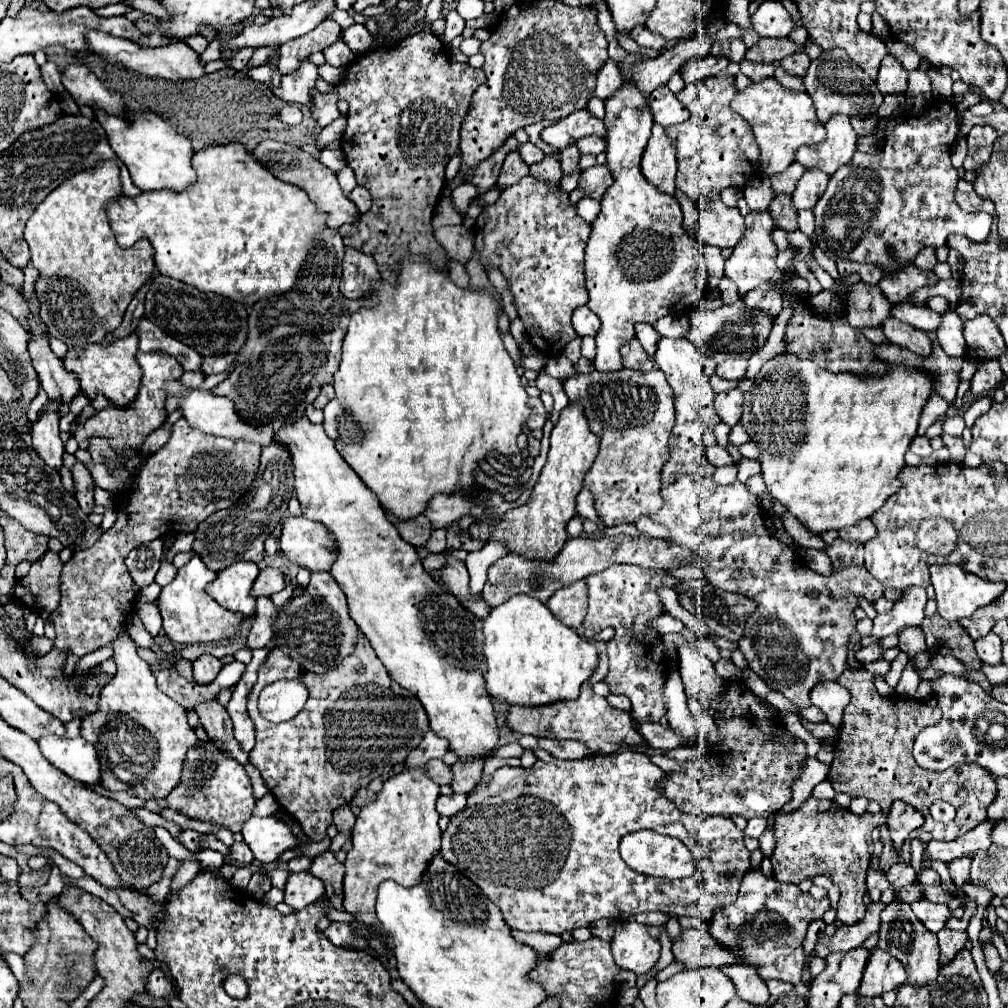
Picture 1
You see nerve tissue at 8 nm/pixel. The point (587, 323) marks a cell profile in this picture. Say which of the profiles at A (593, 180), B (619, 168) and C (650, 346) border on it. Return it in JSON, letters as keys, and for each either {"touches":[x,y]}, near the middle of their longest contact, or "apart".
{"A":"apart","B":{"touches":[597,316]},"C":"apart"}

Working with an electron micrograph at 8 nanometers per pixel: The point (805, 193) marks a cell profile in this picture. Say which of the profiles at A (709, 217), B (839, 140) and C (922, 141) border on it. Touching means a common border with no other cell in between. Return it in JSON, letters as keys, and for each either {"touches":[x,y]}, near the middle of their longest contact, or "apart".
{"A":"apart","B":{"touches":[819,170]},"C":{"touches":[822,194]}}

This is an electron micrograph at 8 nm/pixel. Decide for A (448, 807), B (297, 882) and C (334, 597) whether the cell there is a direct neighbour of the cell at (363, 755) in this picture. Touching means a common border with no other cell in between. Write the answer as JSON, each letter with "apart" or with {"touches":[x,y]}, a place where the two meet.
{"A":"apart","B":"apart","C":{"touches":[288,656]}}

